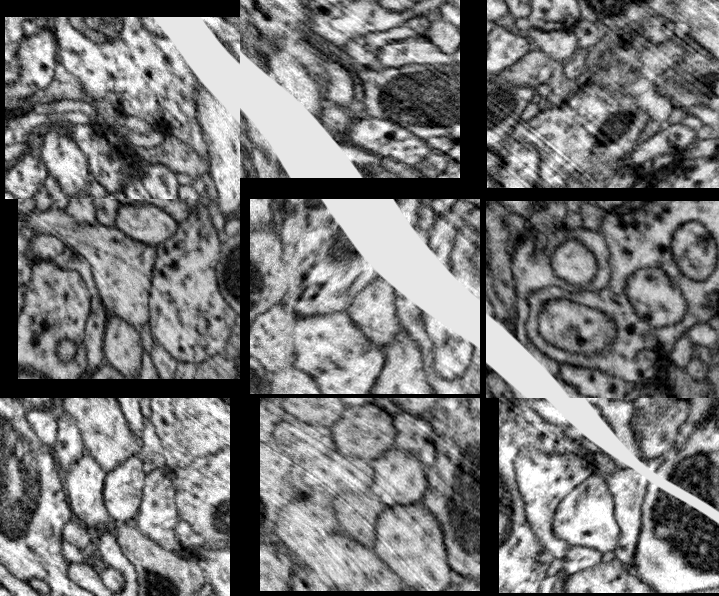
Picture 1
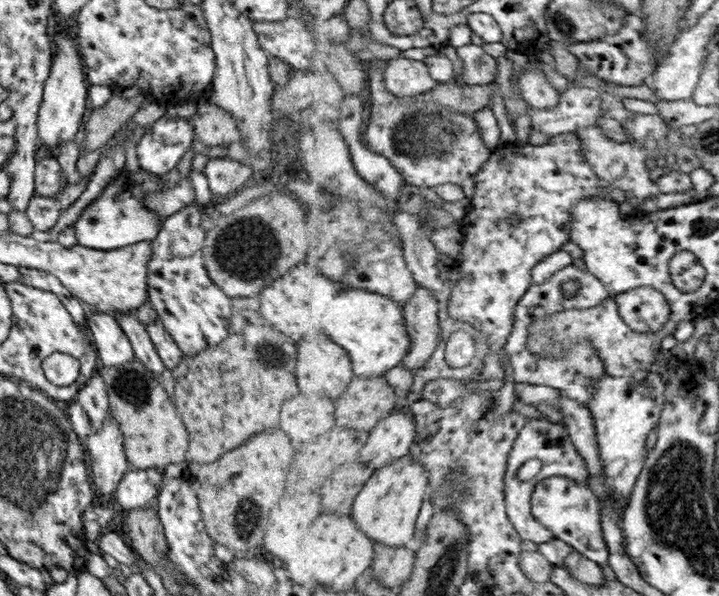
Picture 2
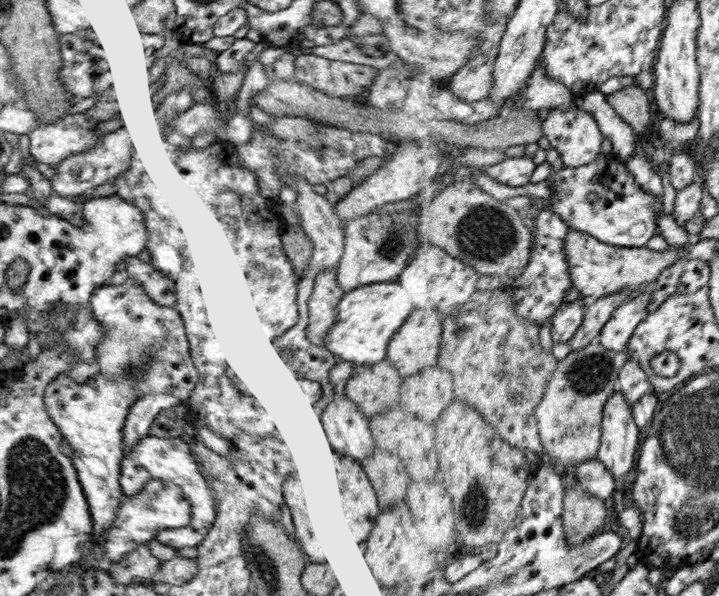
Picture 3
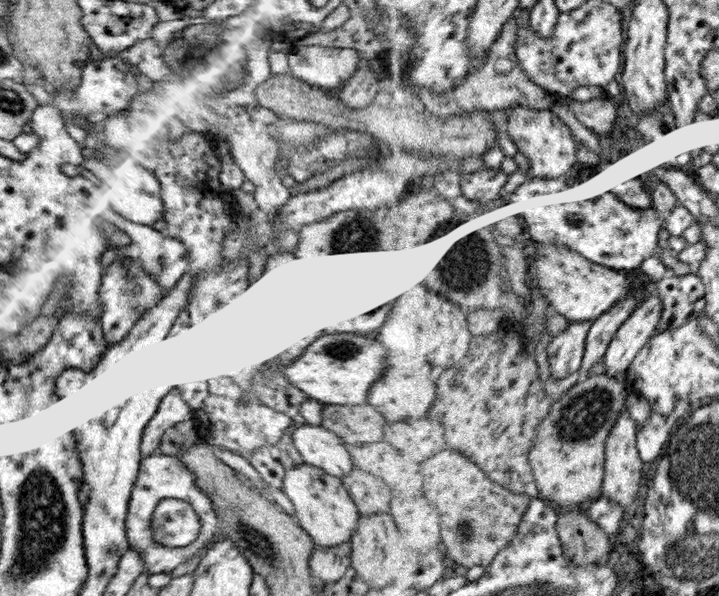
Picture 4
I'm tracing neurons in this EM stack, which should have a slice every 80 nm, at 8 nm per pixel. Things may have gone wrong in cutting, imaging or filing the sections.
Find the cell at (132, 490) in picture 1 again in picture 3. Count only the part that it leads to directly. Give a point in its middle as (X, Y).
(594, 477)

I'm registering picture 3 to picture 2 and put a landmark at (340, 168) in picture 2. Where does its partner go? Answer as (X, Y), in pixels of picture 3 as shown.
(402, 167)

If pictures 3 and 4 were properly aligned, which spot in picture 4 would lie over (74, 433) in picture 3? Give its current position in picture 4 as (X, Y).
(83, 467)

